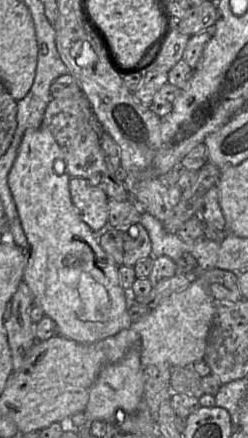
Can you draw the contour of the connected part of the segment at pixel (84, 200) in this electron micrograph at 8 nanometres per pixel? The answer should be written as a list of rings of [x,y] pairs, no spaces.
[[[71,177],[69,189],[80,219],[94,232],[101,229],[108,218],[108,197],[104,190],[81,177]]]

